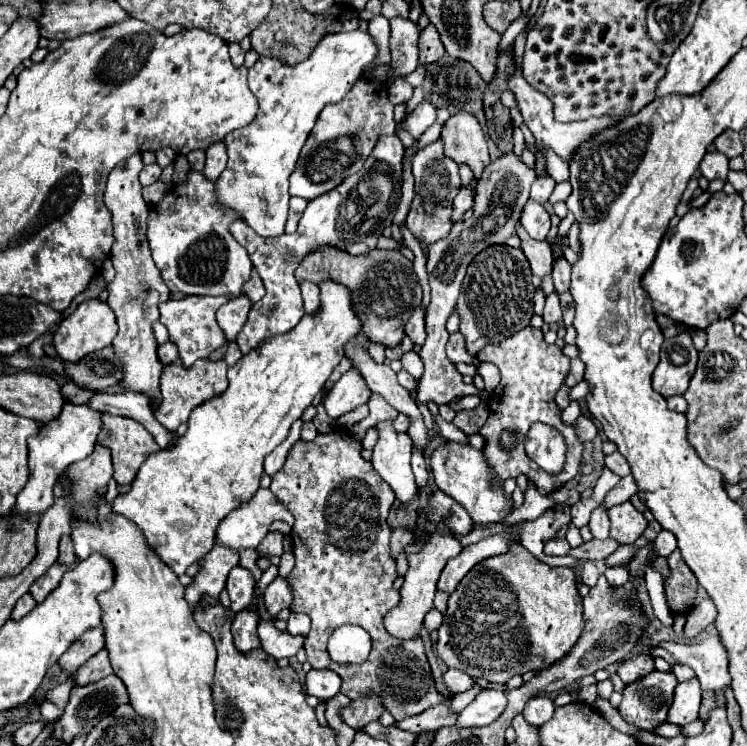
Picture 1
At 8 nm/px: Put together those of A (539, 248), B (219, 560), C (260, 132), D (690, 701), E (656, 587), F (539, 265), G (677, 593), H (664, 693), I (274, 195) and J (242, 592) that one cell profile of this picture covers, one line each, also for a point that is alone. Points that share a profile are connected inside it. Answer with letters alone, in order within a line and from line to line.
A F
B
C I
D
E
G
H
J

